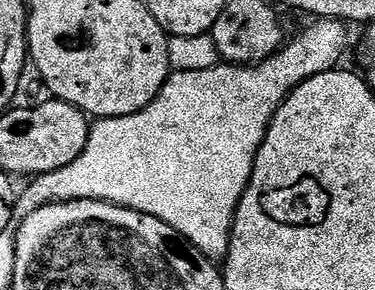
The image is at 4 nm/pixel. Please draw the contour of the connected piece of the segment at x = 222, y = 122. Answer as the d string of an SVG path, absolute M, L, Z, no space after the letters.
M316 19L311 24L312 26L301 37L296 37L293 41L291 38L287 43L280 46L278 52L270 55L265 61L259 61L257 65L229 65L221 63L210 67L210 71L169 72L168 81L162 87L162 91L142 111L138 111L134 115L126 115L125 117L106 117L97 120L92 125L92 130L88 136L86 151L82 151L82 155L78 155L78 159L74 159L74 163L70 163L58 171L50 171L40 177L31 178L25 184L28 186L25 189L21 188L19 190L16 198L16 217L20 219L29 217L31 213L38 211L43 205L52 205L56 201L108 201L111 205L121 205L139 213L154 215L154 219L162 219L162 223L174 227L174 231L178 231L178 235L185 237L195 249L202 251L202 255L206 255L214 262L222 263L228 258L230 239L232 238L232 224L236 218L236 212L240 206L242 195L250 183L250 175L254 171L254 159L266 139L266 131L270 127L278 107L282 107L282 103L302 83L306 83L306 79L314 79L314 75L322 75L323 73L330 72L331 69L337 68L343 62L340 60L343 59L344 52L348 49L349 26L345 22Z

